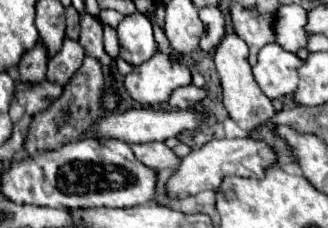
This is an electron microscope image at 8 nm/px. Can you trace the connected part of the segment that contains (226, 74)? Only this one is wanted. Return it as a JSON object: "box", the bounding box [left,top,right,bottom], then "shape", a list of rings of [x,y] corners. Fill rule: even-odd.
{"box":[214,34,274,132],"shape":[[[226,34],[214,52],[214,62],[216,62],[216,70],[220,74],[220,84],[224,88],[224,106],[228,110],[230,118],[246,132],[252,132],[258,126],[262,126],[264,122],[268,122],[274,116],[274,106],[264,96],[264,92],[258,88],[258,84],[250,72],[246,42],[238,34]]]}

